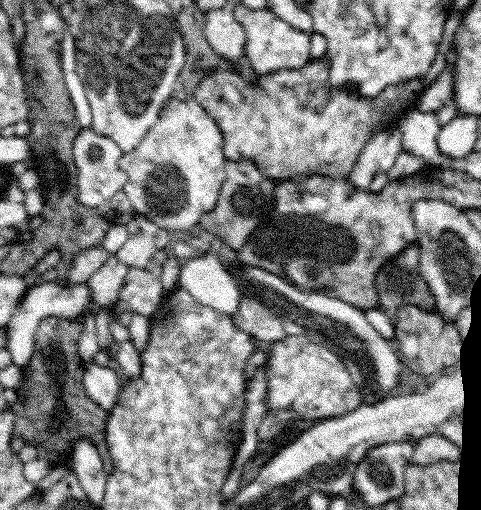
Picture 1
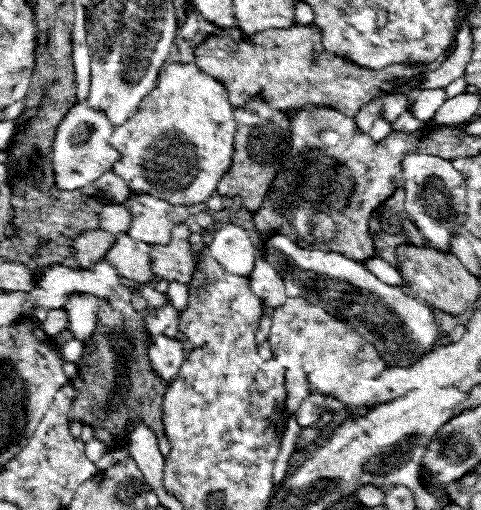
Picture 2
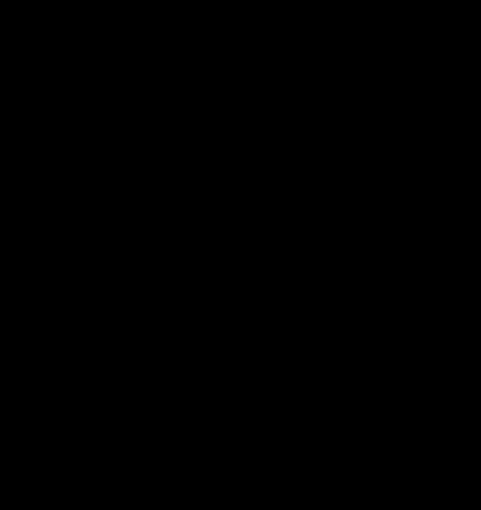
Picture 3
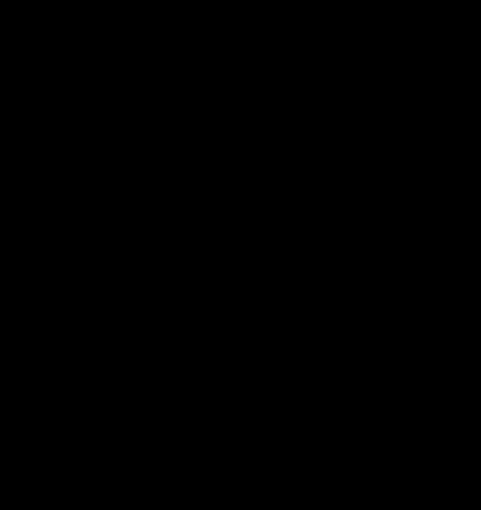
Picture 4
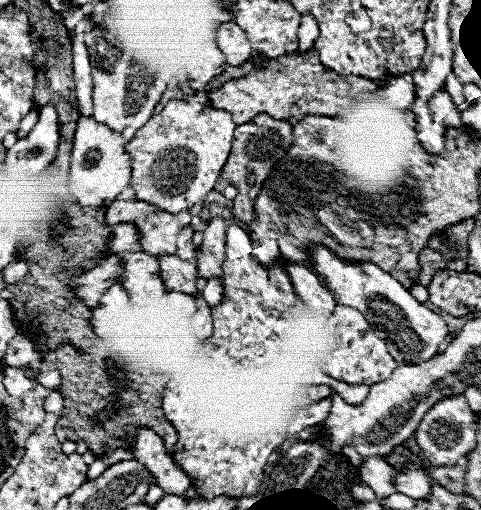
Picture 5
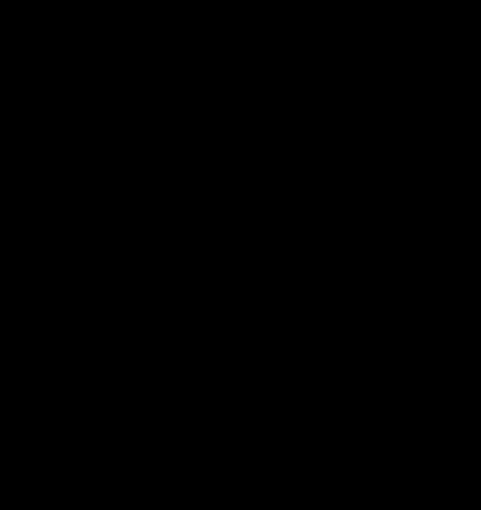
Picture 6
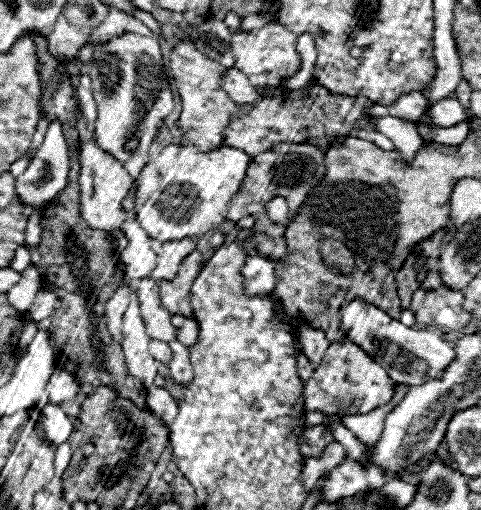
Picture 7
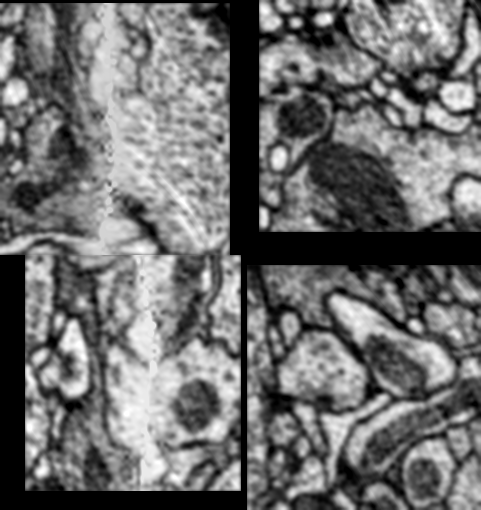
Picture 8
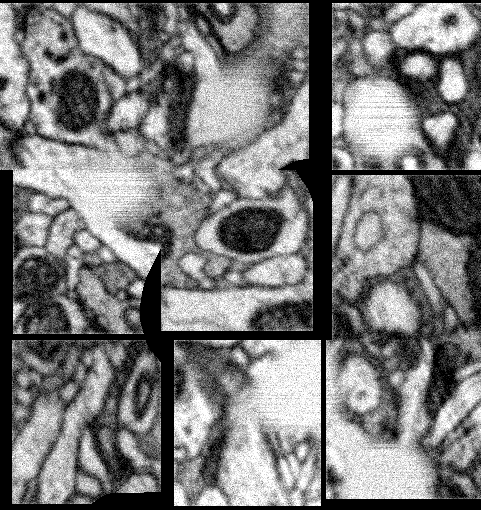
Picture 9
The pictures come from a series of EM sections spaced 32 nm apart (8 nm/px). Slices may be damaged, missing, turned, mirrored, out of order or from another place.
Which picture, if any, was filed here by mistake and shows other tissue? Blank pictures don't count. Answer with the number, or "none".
9

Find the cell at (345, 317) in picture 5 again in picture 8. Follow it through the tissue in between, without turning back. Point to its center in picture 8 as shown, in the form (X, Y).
(324, 370)

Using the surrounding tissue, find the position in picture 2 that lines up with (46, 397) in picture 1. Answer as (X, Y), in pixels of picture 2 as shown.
(108, 372)

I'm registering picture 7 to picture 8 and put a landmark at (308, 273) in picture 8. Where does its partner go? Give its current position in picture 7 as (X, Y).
(330, 291)

